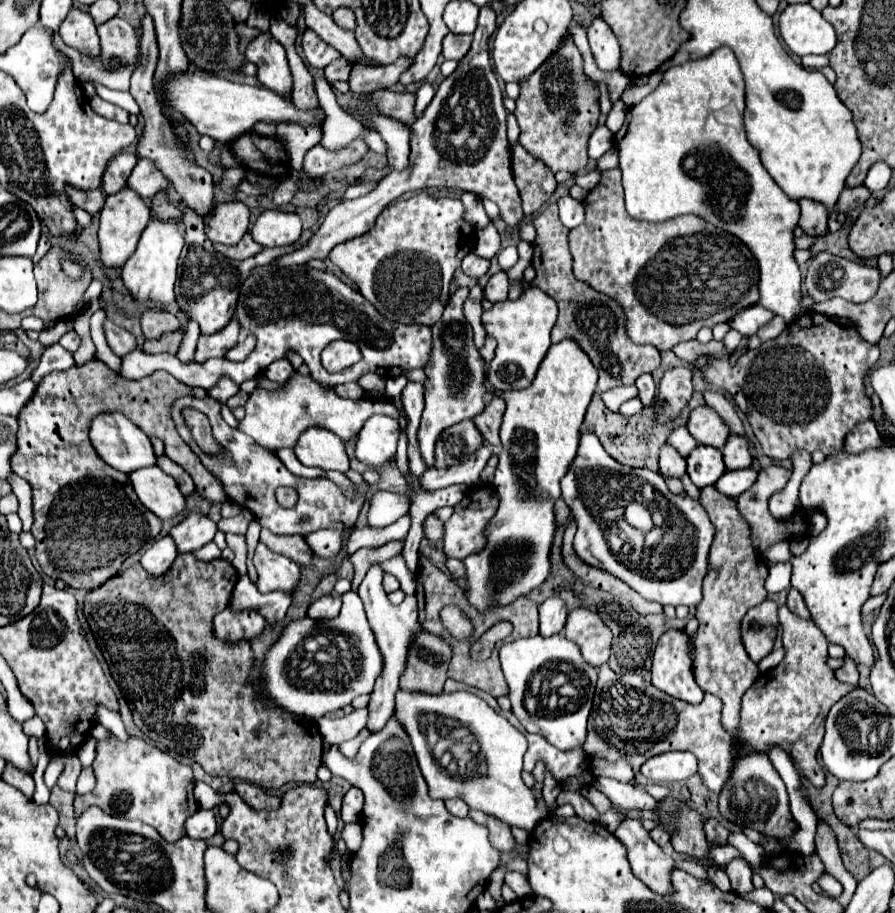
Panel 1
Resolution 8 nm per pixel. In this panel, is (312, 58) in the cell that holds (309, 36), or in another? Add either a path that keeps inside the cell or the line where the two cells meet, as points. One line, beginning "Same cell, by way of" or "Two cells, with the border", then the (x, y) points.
Same cell, by way of (312, 45)

